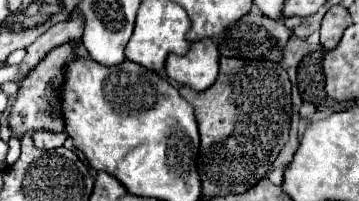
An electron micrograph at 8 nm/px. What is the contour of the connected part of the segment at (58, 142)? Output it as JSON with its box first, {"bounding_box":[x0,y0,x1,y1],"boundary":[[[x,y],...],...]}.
{"bounding_box":[32,130,66,150],"boundary":[[[36,130],[36,134],[32,136],[34,144],[42,150],[50,150],[50,148],[58,148],[64,144],[66,140],[66,132],[50,132],[50,130]]]}

